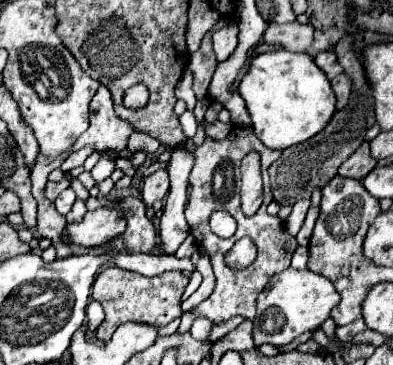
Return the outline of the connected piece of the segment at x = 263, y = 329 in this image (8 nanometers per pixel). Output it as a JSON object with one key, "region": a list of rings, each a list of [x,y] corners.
{"region":[[[286,268],[284,272],[272,276],[272,280],[258,294],[252,338],[258,348],[262,344],[274,344],[274,346],[290,344],[296,336],[308,330],[316,330],[326,318],[330,318],[330,310],[338,302],[340,302],[338,292],[324,276],[314,274],[310,270]]]}

